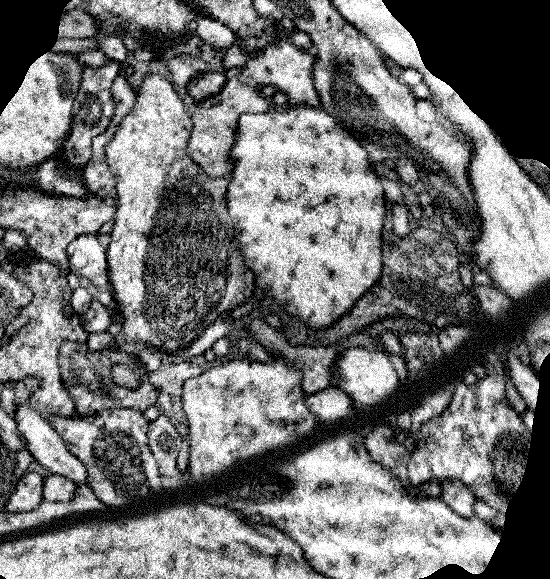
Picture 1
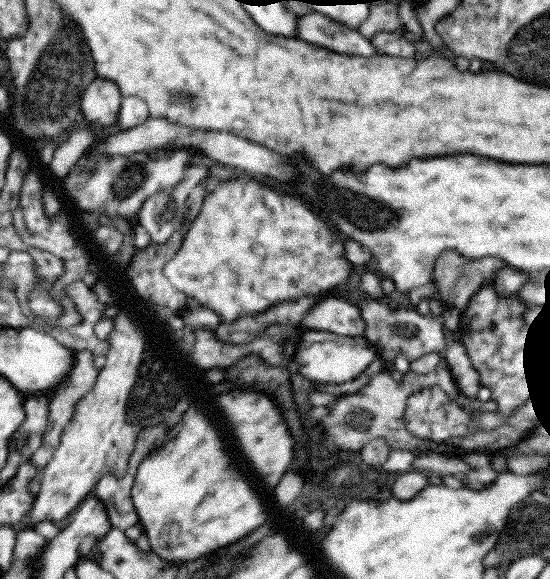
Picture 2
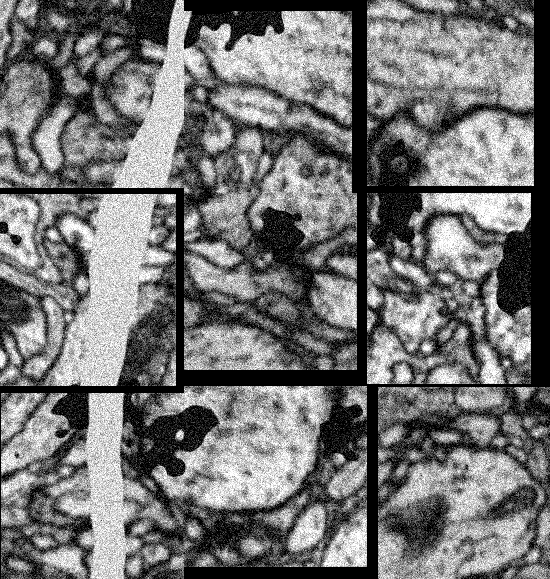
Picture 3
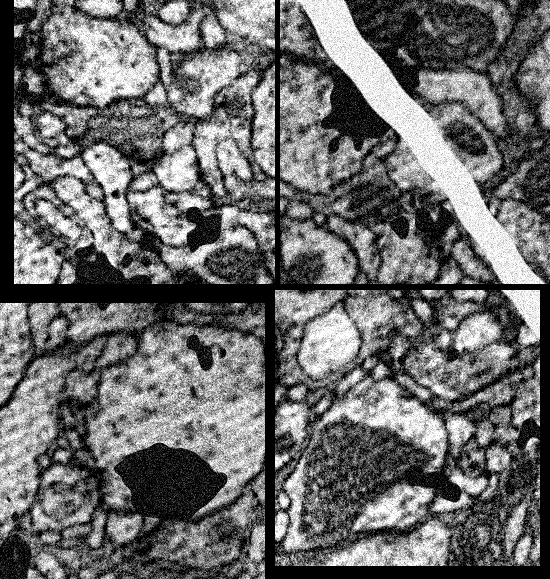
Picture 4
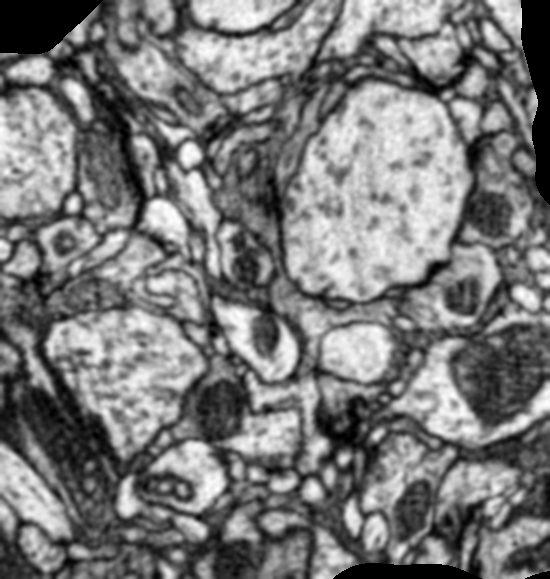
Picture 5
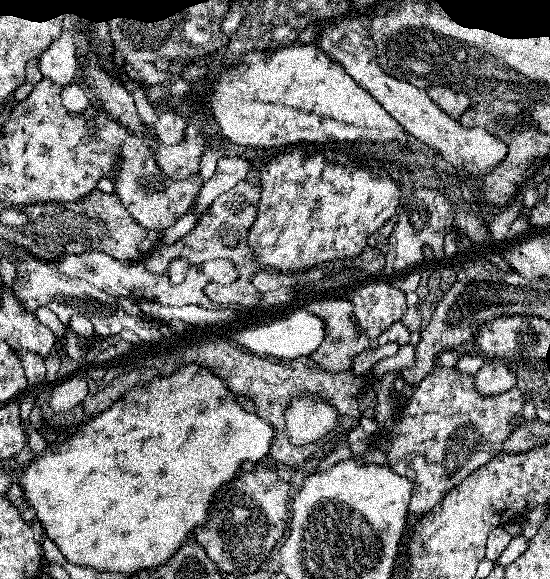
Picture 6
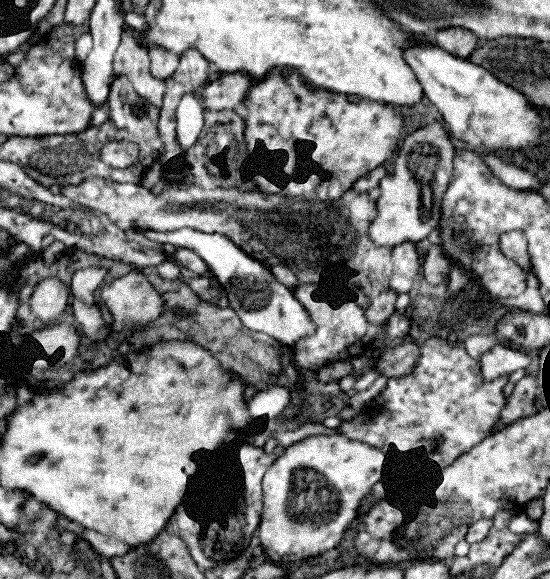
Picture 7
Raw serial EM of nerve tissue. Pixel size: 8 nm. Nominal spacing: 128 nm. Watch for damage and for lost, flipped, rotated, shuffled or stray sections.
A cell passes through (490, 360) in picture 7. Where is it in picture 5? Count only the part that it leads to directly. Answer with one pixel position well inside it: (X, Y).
(376, 535)

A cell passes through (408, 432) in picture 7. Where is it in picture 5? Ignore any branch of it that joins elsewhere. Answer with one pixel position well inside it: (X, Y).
(405, 479)

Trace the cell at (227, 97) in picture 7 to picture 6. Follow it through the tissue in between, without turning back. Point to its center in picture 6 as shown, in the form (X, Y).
(231, 171)

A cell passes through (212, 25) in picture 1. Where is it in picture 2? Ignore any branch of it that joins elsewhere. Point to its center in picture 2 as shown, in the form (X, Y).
(90, 574)

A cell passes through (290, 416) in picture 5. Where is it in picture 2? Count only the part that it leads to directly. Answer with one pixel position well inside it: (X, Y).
(393, 331)

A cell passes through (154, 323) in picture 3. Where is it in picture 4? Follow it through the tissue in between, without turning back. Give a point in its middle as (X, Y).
(1, 474)

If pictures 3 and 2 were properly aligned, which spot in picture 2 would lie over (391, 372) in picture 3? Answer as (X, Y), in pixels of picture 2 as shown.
(371, 404)

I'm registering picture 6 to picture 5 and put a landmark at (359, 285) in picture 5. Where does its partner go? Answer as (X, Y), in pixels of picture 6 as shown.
(238, 432)

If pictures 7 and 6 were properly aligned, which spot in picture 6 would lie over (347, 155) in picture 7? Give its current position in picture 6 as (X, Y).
(360, 211)

